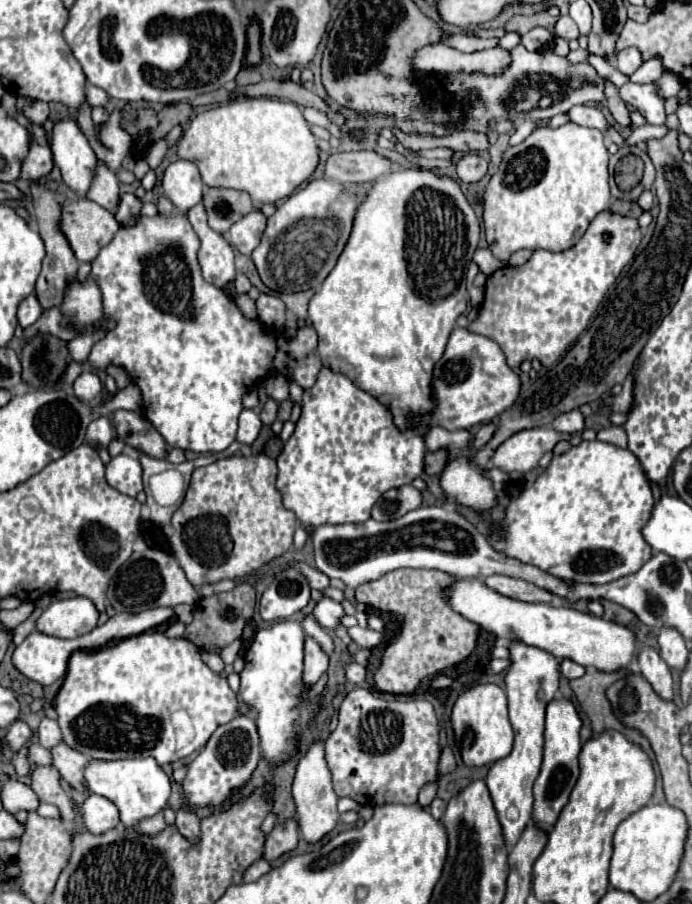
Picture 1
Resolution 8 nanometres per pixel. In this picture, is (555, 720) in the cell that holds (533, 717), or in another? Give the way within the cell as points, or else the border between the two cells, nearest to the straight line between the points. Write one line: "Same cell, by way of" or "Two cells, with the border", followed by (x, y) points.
Two cells, with the border (534, 798), (533, 786), (538, 778), (543, 761), (543, 730), (545, 730), (546, 707), (552, 699), (558, 696)

